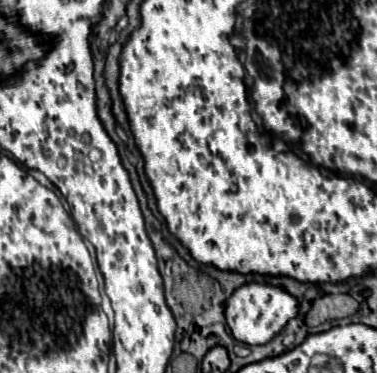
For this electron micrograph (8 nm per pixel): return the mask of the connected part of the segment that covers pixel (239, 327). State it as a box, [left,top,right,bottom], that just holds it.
[227,283,299,345]

